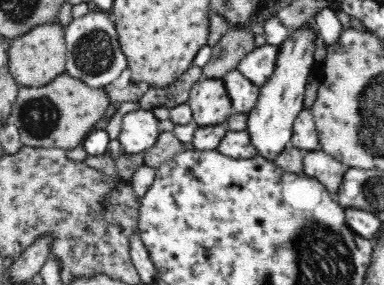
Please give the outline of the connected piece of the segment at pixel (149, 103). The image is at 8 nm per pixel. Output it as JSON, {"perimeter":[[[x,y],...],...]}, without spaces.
{"perimeter":[[[191,65],[173,84],[166,87],[145,87],[143,96],[139,100],[140,108],[152,111],[157,107],[167,107],[187,103],[190,97],[192,86],[203,78],[202,68]]]}

